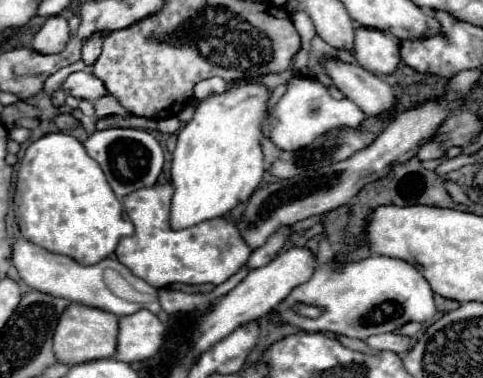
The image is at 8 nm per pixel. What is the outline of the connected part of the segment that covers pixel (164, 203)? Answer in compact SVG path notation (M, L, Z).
M155 183L151 187L143 187L123 197L123 207L129 219L135 225L135 235L123 237L115 249L117 259L143 281L151 283L151 287L167 287L171 283L199 285L213 283L221 285L231 275L235 275L249 259L251 249L243 243L243 237L237 229L237 219L209 219L197 223L195 227L187 227L181 231L171 229L169 213L171 213L171 183Z

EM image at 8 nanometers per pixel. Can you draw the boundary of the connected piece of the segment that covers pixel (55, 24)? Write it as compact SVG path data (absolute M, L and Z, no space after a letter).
M55 15L55 17L49 17L43 23L43 27L35 33L31 47L43 55L61 53L69 41L69 37L71 37L71 33L69 33L67 19L63 19L61 15Z

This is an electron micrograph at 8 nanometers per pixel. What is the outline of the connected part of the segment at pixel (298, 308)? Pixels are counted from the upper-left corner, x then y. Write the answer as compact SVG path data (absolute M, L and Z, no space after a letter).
M297 303L297 305L293 307L293 311L295 311L297 315L301 315L301 317L309 317L309 319L315 319L315 317L319 317L319 315L323 313L321 307L313 307L313 305L307 305L307 303Z

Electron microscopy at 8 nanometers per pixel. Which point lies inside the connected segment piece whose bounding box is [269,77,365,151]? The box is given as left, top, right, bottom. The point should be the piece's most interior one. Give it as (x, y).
(306, 111)

